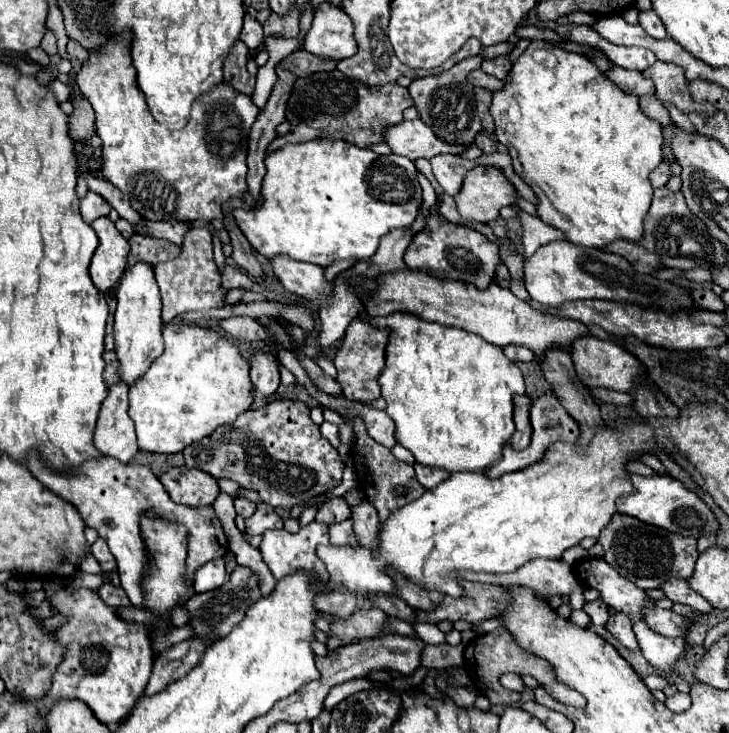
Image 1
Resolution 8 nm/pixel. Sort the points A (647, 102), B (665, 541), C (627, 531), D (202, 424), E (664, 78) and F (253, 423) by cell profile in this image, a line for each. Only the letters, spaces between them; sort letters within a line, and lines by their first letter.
A
B C
D
E
F

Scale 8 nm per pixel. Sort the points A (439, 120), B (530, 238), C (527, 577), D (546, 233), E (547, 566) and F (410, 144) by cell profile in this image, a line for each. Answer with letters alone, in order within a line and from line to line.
A
B D
C E
F

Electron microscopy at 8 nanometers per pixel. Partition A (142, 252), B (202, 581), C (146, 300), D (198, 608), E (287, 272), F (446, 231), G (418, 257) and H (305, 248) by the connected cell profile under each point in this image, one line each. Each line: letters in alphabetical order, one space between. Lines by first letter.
A
B
C
D
E
F G
H

